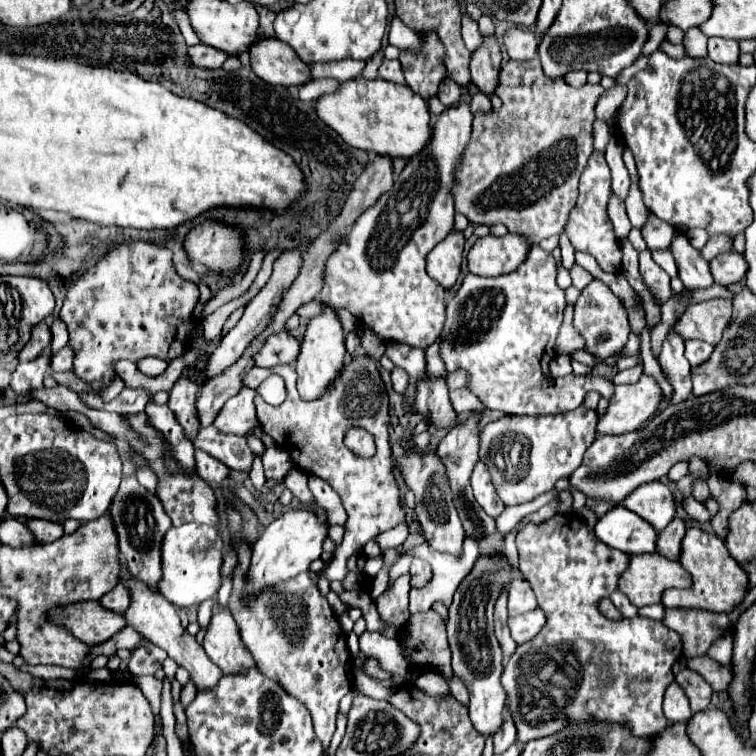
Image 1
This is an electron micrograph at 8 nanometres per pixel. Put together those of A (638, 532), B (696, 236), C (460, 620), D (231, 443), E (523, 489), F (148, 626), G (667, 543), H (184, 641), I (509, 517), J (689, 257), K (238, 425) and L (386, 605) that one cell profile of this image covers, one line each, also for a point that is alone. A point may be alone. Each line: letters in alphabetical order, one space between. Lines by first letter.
A
B
C
D
E
F H
G
I
J
K
L

